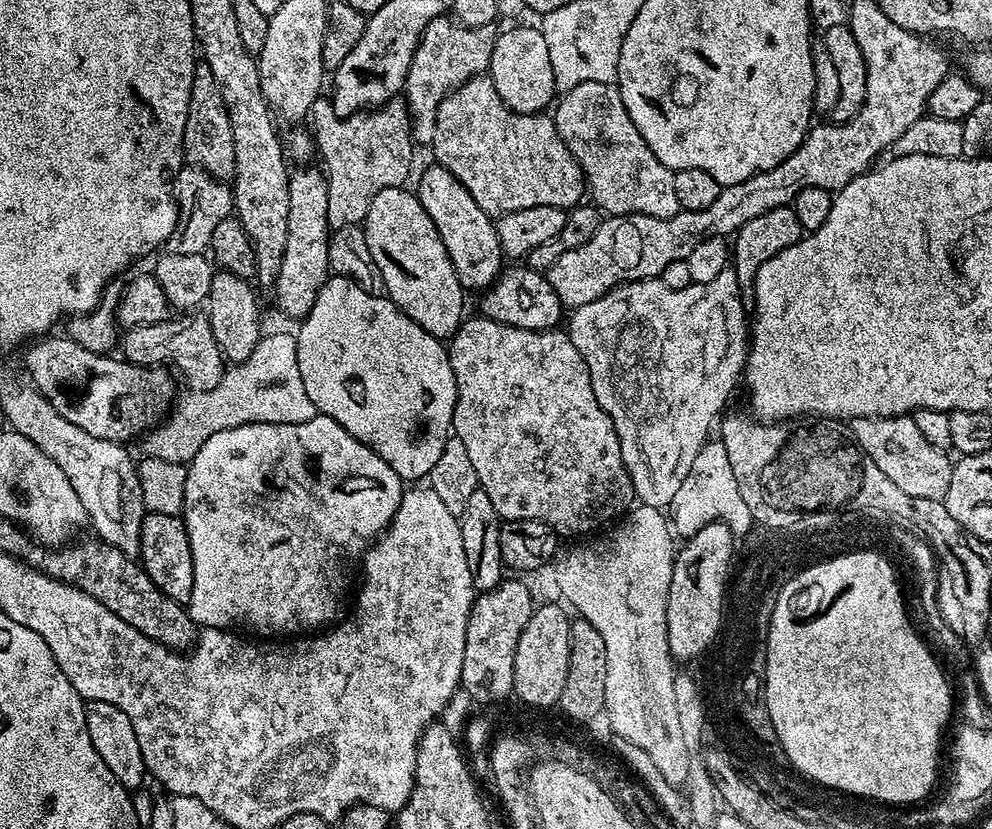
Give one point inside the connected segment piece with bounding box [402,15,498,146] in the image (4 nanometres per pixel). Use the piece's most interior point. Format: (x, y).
(448, 54)

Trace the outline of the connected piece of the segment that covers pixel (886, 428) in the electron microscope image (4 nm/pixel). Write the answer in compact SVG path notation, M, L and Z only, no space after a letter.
M911 415L891 416L890 418L858 418L851 421L850 431L859 446L882 474L886 478L891 478L901 490L906 490L906 494L914 494L914 498L934 498L943 500L946 490L950 490L950 474L952 473L953 461L948 452L935 449L926 442L926 438L918 431L918 426L914 426Z

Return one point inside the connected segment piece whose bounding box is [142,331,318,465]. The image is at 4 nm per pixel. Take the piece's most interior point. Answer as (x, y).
(267, 388)

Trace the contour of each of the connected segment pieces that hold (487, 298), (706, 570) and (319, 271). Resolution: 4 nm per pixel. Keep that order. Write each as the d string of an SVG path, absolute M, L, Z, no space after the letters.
M527 266L508 267L501 271L492 284L483 289L484 297L480 300L479 315L483 319L493 320L499 324L509 324L515 328L539 332L555 329L559 325L556 323L560 320L562 305L558 294L554 294L554 286L550 286L547 275Z
M712 523L703 526L696 534L683 541L676 554L674 570L670 578L670 594L666 602L666 630L668 631L668 645L672 651L673 661L696 660L700 658L702 650L712 641L716 632L717 620L720 616L720 596L724 582L725 568L730 567L730 556L734 552L734 535L723 523Z
M296 166L288 177L290 218L286 218L286 254L276 275L276 304L288 316L303 318L314 306L318 290L328 280L328 177L319 167Z

